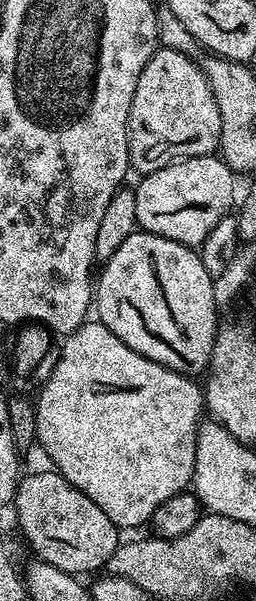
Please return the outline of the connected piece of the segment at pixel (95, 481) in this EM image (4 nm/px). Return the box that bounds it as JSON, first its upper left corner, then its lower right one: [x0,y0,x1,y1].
[36,319,206,530]

